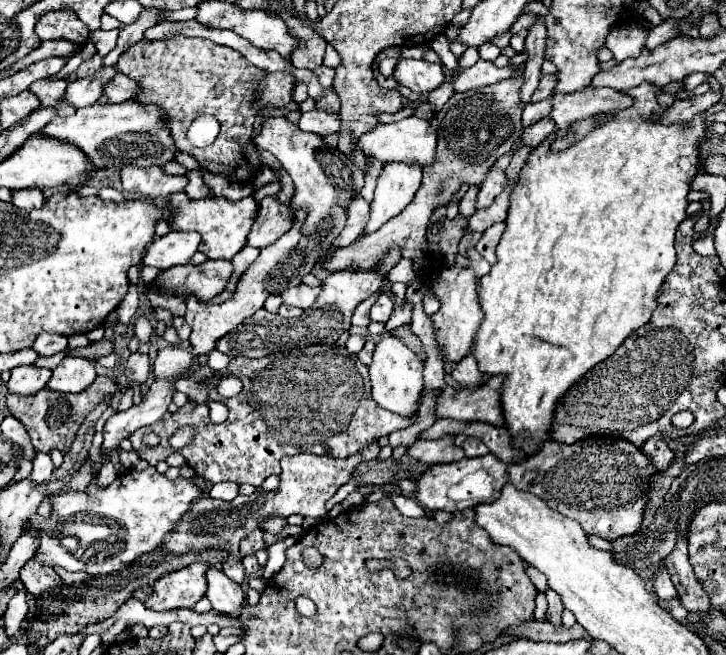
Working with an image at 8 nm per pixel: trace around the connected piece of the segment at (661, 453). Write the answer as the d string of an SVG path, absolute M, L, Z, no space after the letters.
M650 438L646 442L646 448L642 448L642 452L650 458L650 462L658 470L658 474L666 472L670 462L672 462L672 458L674 458L674 452L668 448L664 438Z

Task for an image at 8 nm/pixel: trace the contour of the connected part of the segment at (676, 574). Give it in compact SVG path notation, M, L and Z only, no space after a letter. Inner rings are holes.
M678 536L678 542L676 542L672 554L668 554L664 558L664 566L672 574L672 582L678 590L680 604L692 612L708 612L710 600L706 598L706 592L702 590L702 586L698 586L698 580L694 578L692 566L688 562L688 550L686 550L684 536Z

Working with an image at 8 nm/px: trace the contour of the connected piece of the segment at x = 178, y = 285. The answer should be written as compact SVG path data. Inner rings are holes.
M206 260L200 266L184 264L160 272L156 286L172 294L194 294L198 300L212 300L216 294L224 292L230 276L234 274L234 264L230 260Z

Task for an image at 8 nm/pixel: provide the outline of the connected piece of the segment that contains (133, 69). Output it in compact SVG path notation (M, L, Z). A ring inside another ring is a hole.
M172 36L160 40L140 40L130 46L118 60L116 68L130 78L142 82L142 94L136 96L142 104L158 104L168 114L168 126L180 152L194 156L202 168L212 174L228 174L236 182L250 182L258 168L258 152L252 142L254 118L260 108L286 106L292 100L294 78L286 72L264 74L254 64L246 62L236 50L218 46L204 38ZM260 90L260 100L254 102L254 92ZM198 114L212 114L220 122L220 134L214 144L196 148L188 142L186 132Z

